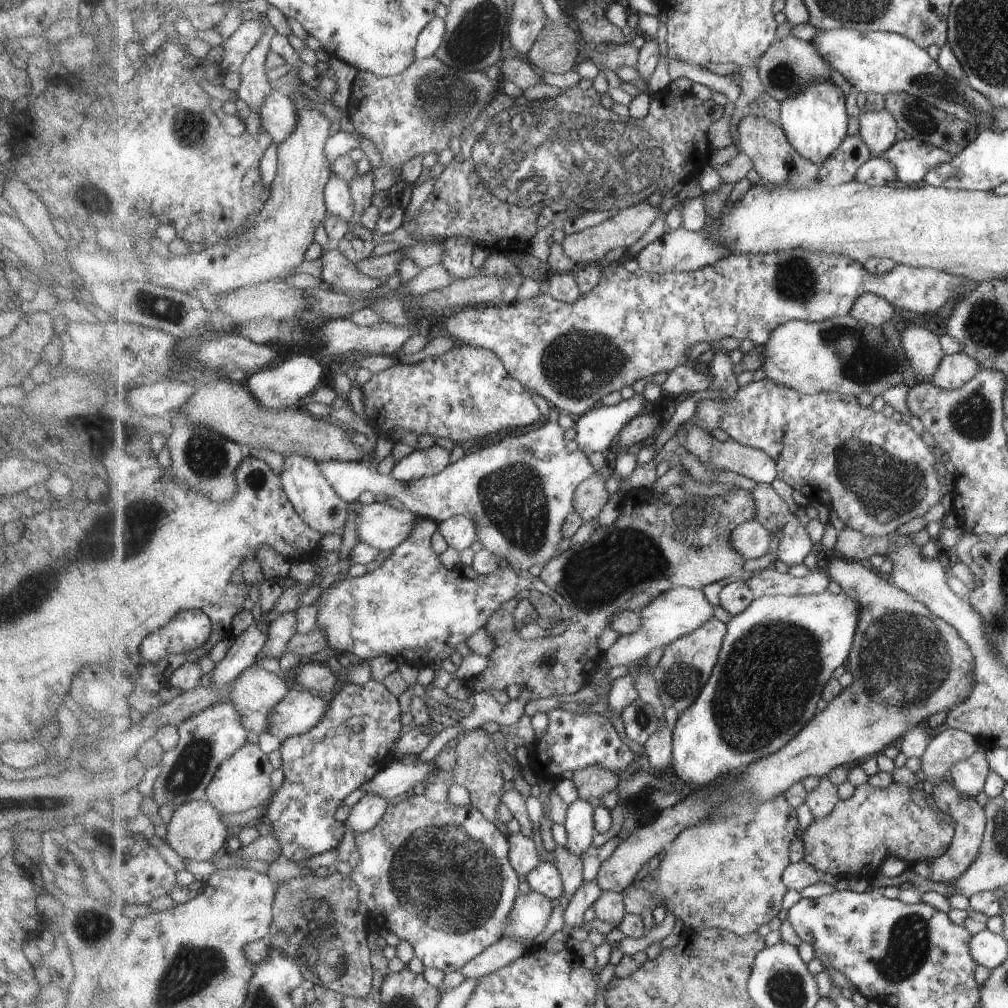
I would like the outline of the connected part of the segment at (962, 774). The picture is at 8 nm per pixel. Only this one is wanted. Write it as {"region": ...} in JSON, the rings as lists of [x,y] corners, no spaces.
{"region":[[[980,745],[975,756],[953,766],[953,780],[962,796],[977,796],[984,792],[984,786],[991,770],[987,752],[990,750]]]}

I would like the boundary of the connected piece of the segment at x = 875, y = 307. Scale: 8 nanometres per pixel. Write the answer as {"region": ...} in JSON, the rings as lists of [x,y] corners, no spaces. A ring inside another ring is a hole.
{"region":[[[867,293],[855,302],[850,315],[859,322],[871,324],[875,328],[883,328],[887,322],[891,322],[897,316],[897,312],[893,304],[887,302],[885,298],[877,296],[877,294]]]}

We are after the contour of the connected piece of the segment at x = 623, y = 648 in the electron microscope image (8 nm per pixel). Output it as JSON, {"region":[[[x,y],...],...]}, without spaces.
{"region":[[[689,587],[674,588],[661,594],[649,606],[639,611],[639,616],[643,621],[639,630],[631,634],[619,635],[605,655],[612,665],[640,665],[655,648],[669,646],[682,636],[687,636],[695,632],[697,628],[701,628],[703,624],[707,624],[714,618],[713,612],[715,612],[715,605],[709,602],[709,598],[701,590]]]}

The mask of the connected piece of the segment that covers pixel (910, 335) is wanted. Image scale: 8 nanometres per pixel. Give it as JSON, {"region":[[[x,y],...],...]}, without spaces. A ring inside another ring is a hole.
{"region":[[[907,322],[901,324],[900,340],[919,383],[933,383],[941,361],[945,358],[939,336],[929,328]]]}

